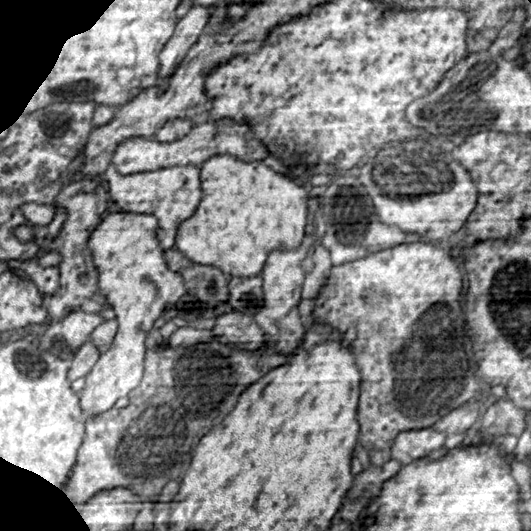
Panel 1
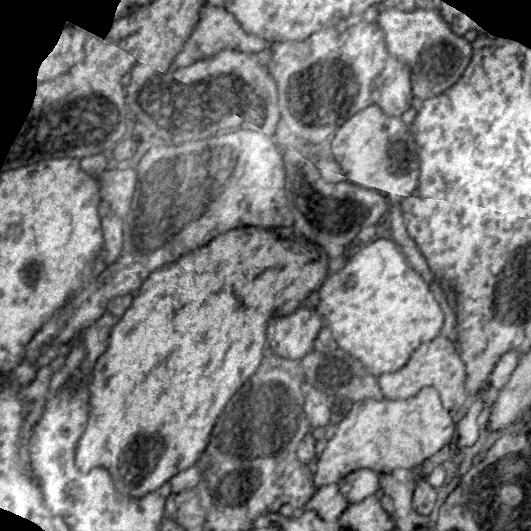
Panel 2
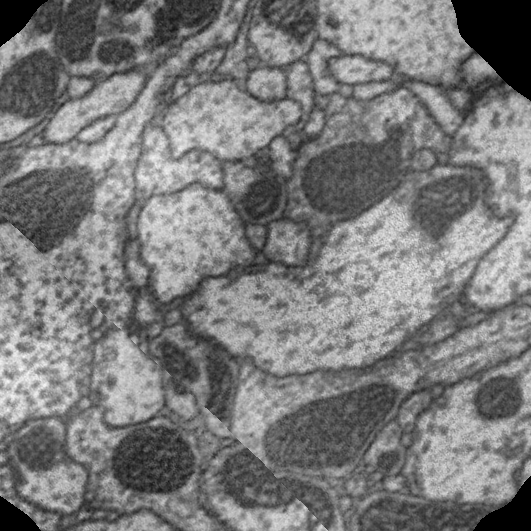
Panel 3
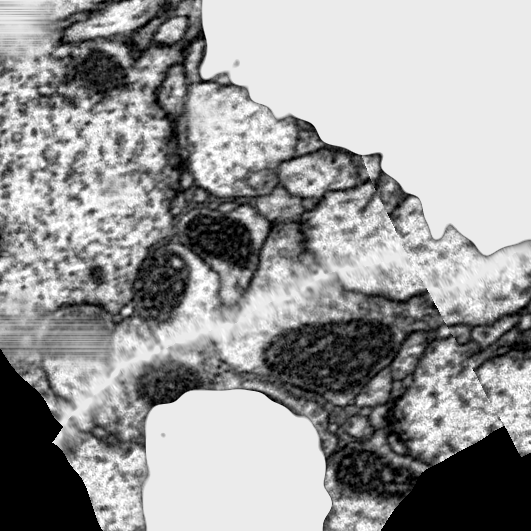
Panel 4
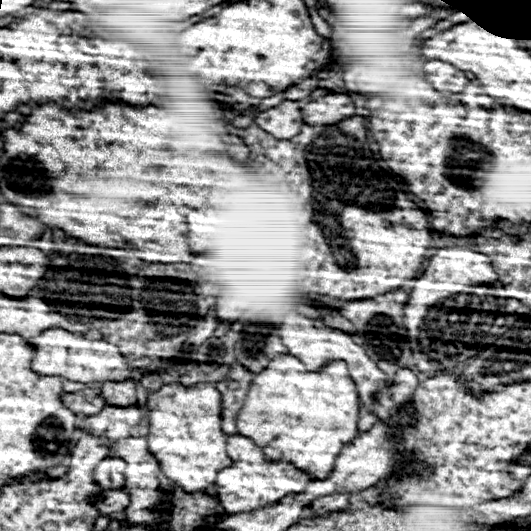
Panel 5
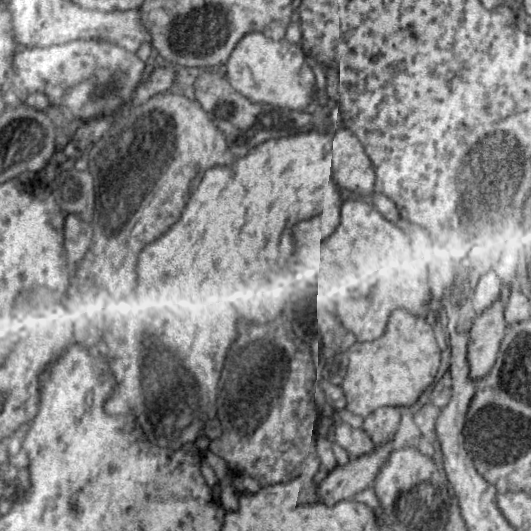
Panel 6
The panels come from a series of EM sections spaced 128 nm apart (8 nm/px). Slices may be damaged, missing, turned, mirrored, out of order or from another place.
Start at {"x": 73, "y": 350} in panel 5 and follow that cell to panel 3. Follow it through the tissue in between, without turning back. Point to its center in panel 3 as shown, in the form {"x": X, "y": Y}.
{"x": 227, "y": 121}

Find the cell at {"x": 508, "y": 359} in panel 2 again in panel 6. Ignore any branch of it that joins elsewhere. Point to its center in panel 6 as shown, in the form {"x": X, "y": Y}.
{"x": 488, "y": 289}

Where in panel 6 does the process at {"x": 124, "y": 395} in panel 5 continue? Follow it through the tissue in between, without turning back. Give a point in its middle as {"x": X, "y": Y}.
{"x": 380, "y": 426}

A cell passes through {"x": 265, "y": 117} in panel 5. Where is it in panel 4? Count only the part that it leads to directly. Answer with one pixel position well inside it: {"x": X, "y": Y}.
{"x": 416, "y": 344}

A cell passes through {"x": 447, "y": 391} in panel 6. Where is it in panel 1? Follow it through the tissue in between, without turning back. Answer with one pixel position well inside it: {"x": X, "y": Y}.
{"x": 47, "y": 281}

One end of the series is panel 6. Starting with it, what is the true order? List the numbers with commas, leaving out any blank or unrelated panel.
6, 3, 2, 4, 1, 5

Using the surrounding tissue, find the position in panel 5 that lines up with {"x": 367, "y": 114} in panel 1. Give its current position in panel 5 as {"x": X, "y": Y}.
{"x": 467, "y": 396}

